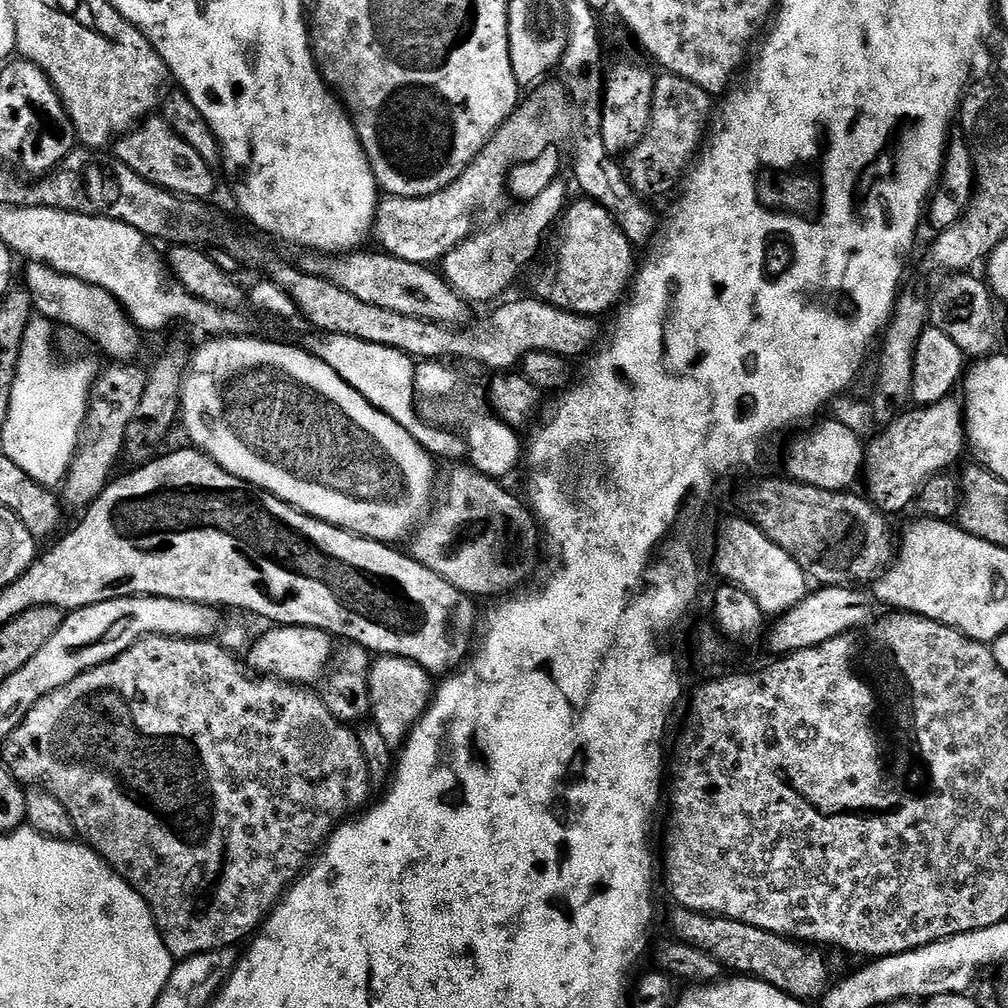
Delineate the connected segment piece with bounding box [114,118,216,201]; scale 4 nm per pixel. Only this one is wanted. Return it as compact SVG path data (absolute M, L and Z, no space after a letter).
M149 118L115 141L115 159L157 188L181 198L203 201L216 188L216 176L208 169L204 156L192 144L187 144L164 120Z

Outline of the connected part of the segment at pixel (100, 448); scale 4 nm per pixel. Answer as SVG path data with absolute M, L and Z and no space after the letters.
M112 366L116 368L108 368L99 373L96 378L95 384L92 386L92 398L88 402L88 416L84 420L84 430L82 433L82 439L78 445L78 447L75 449L74 455L71 457L72 465L68 468L68 476L67 476L67 468L66 468L66 475L63 477L62 480L62 489L64 488L64 494L62 492L62 500L65 505L70 509L72 508L80 508L79 510L87 509L88 505L92 504L99 498L102 493L104 492L104 489L108 487L110 481L113 479L114 473L112 471L116 468L116 463L119 462L120 456L122 460L122 453L125 451L125 440L127 439L130 429L133 427L134 421L137 419L137 412L139 410L139 403L142 402L142 396L143 396L143 390L144 390L144 384L145 384L145 377L146 372L143 368L128 368L132 366Z

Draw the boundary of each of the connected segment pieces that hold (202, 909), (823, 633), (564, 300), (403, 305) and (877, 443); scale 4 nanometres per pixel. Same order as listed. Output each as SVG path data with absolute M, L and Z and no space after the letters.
M142 637L112 661L87 669L72 682L41 697L2 744L2 760L13 778L21 785L44 789L62 802L72 819L75 835L89 848L95 848L146 901L166 950L170 950L177 961L218 948L232 948L243 936L251 937L280 903L292 881L304 871L313 853L336 831L336 825L359 813L369 803L368 760L364 757L364 748L351 732L353 729L326 708L321 693L271 675L250 674L249 669L232 656L235 655L229 649L212 638Z
M824 586L816 591L820 592L815 593L813 591L811 594L808 594L796 608L785 612L782 618L775 621L776 626L770 634L770 648L776 652L775 655L787 655L790 649L812 648L814 645L826 642L830 638L841 636L844 632L853 632L856 628L862 628L864 625L872 623L874 619L874 613L872 613L873 601L870 599L870 596L870 601L868 601L868 596L864 593L867 591L857 590L852 586Z
M573 199L558 220L560 241L556 244L556 257L537 274L534 296L578 316L600 318L603 312L611 313L629 291L634 276L634 245L611 213L592 199L579 199Z
M308 250L298 260L298 267L306 274L329 280L362 302L370 302L370 306L382 306L382 310L394 310L398 314L410 314L410 318L433 320L439 324L459 326L469 323L469 302L448 284L439 271L431 272L433 269L429 265L406 262L383 250L368 251L336 255Z
M948 397L940 403L918 406L901 413L890 422L874 440L876 464L892 468L892 484L880 486L874 495L876 508L885 515L894 516L917 499L928 478L947 471L966 450L963 405L959 399Z

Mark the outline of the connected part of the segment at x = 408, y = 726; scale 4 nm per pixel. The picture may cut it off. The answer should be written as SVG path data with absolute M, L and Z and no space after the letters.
M377 655L371 661L368 674L370 716L376 719L376 728L388 744L403 745L416 721L428 707L430 695L434 690L434 680L428 671L413 660L401 656Z

